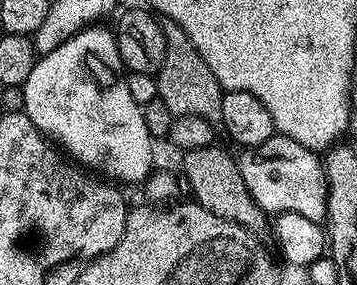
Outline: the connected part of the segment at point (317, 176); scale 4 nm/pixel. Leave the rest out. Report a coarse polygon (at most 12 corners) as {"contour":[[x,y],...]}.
{"contour":[[276,132],[236,161],[267,215],[325,223],[326,167]]}

